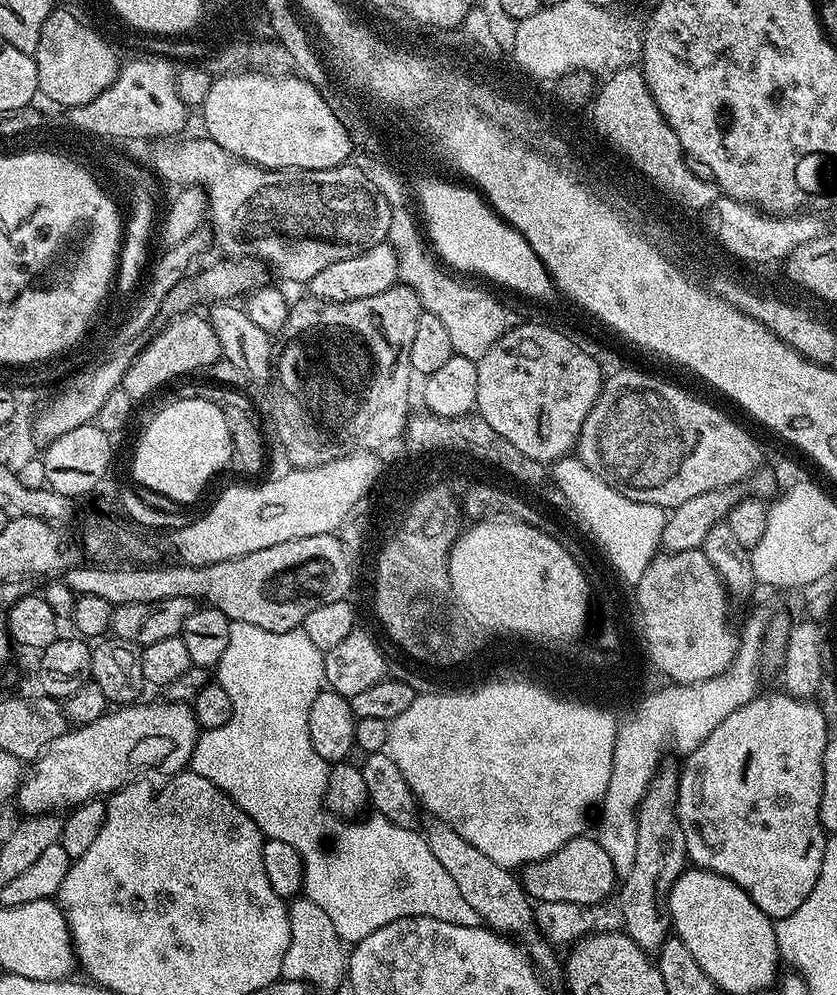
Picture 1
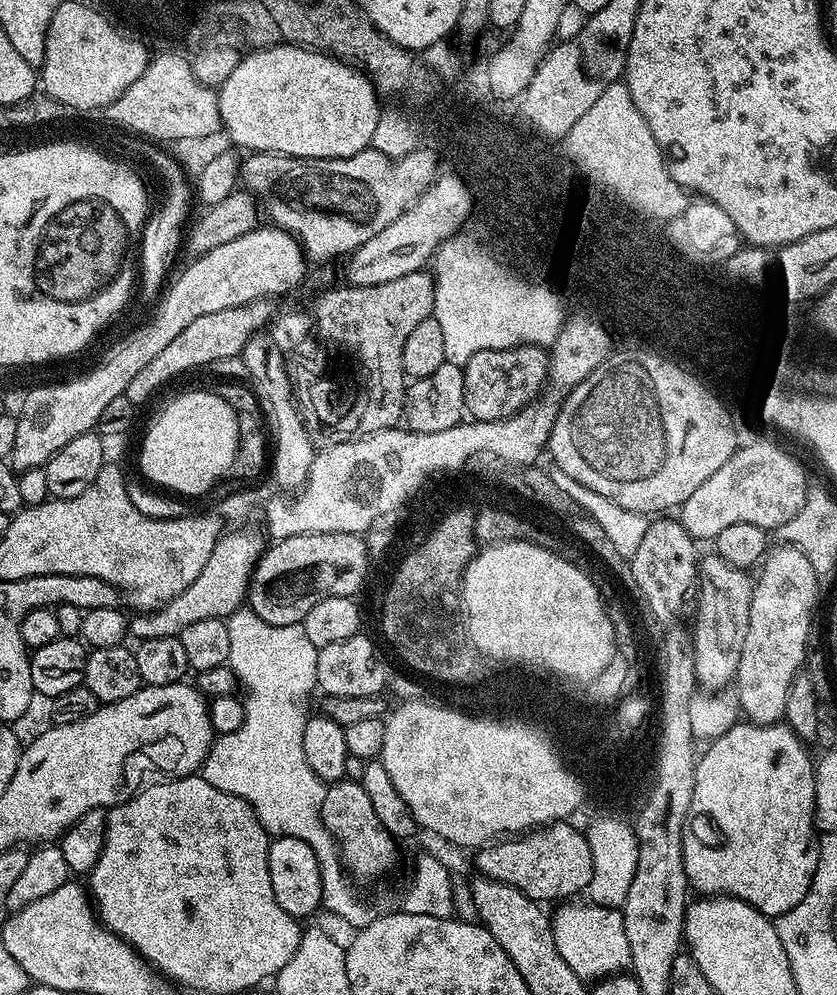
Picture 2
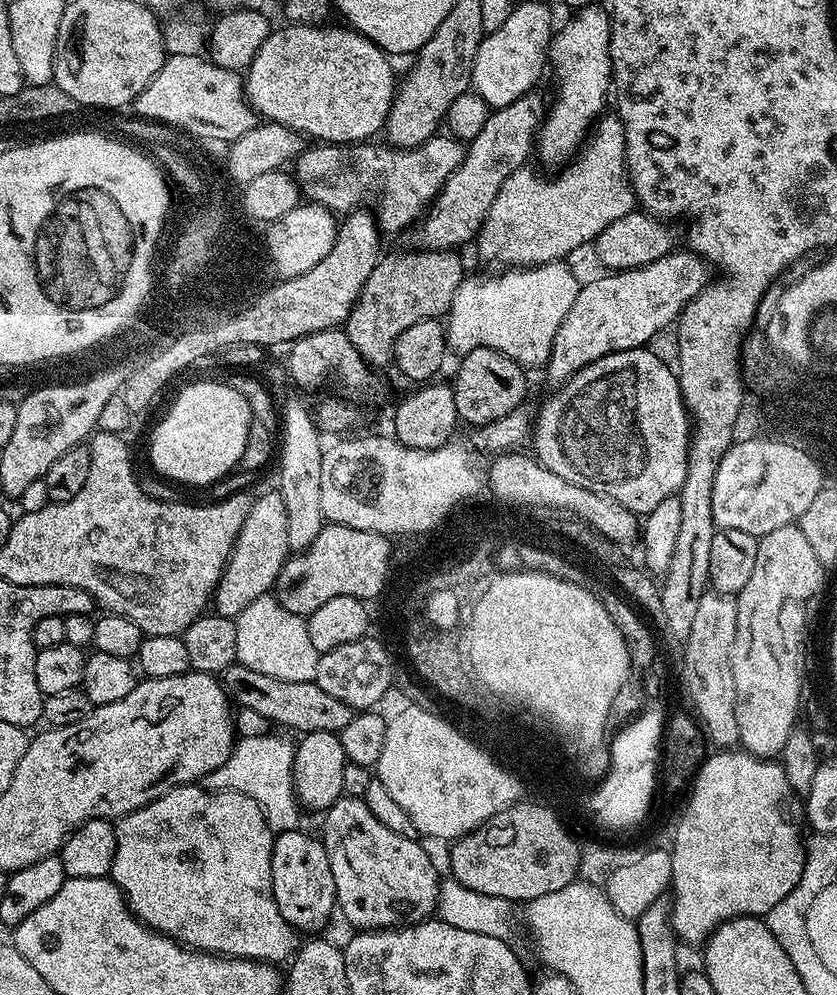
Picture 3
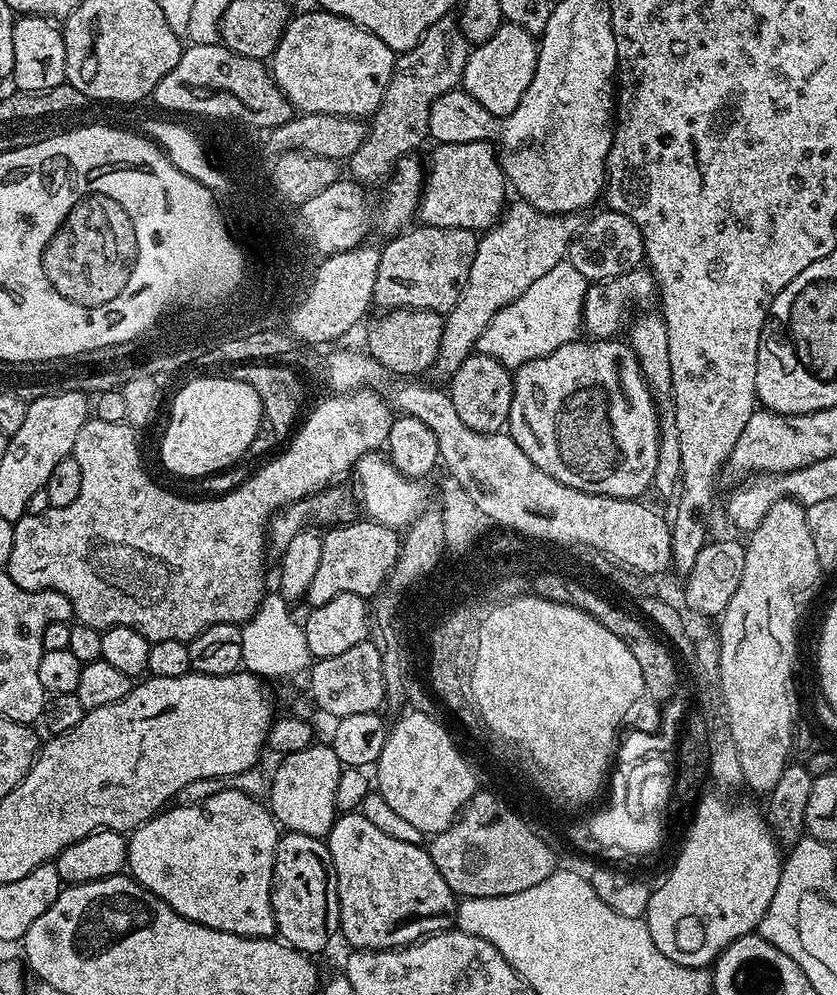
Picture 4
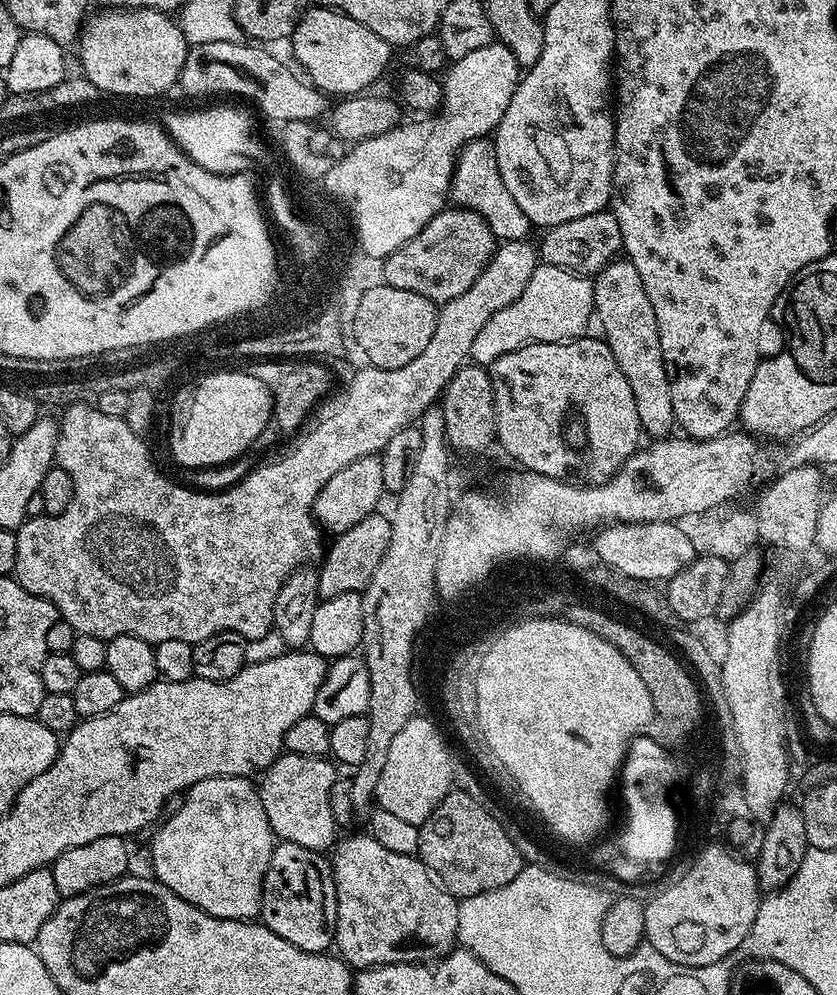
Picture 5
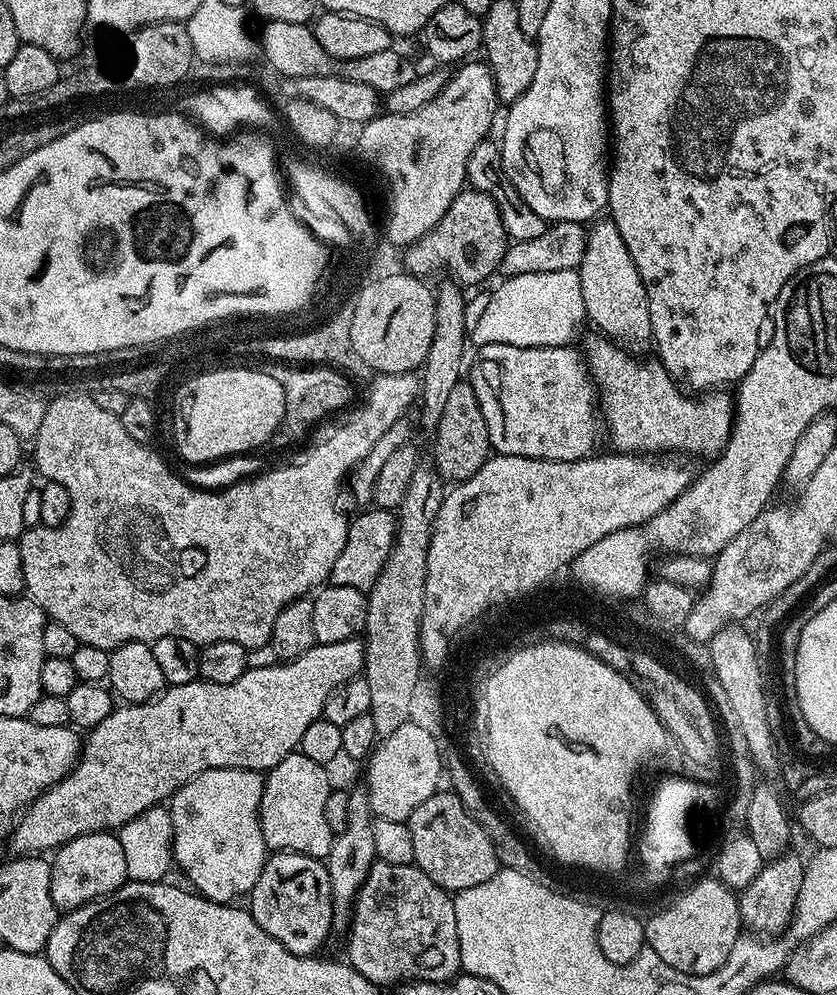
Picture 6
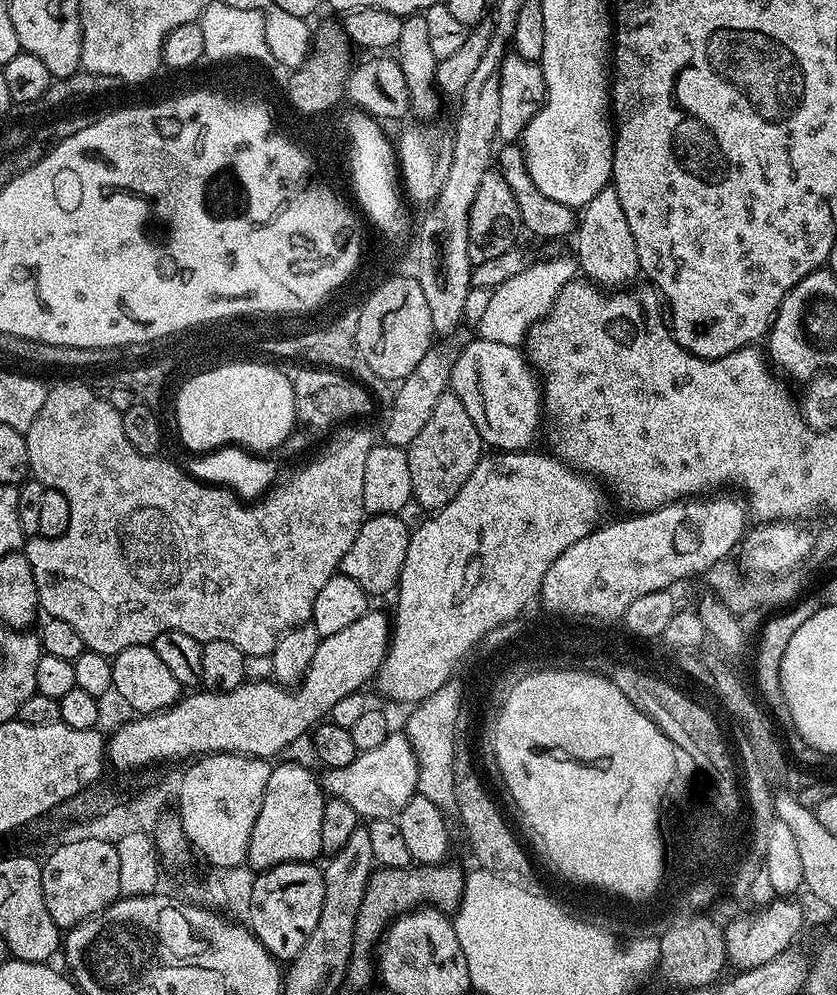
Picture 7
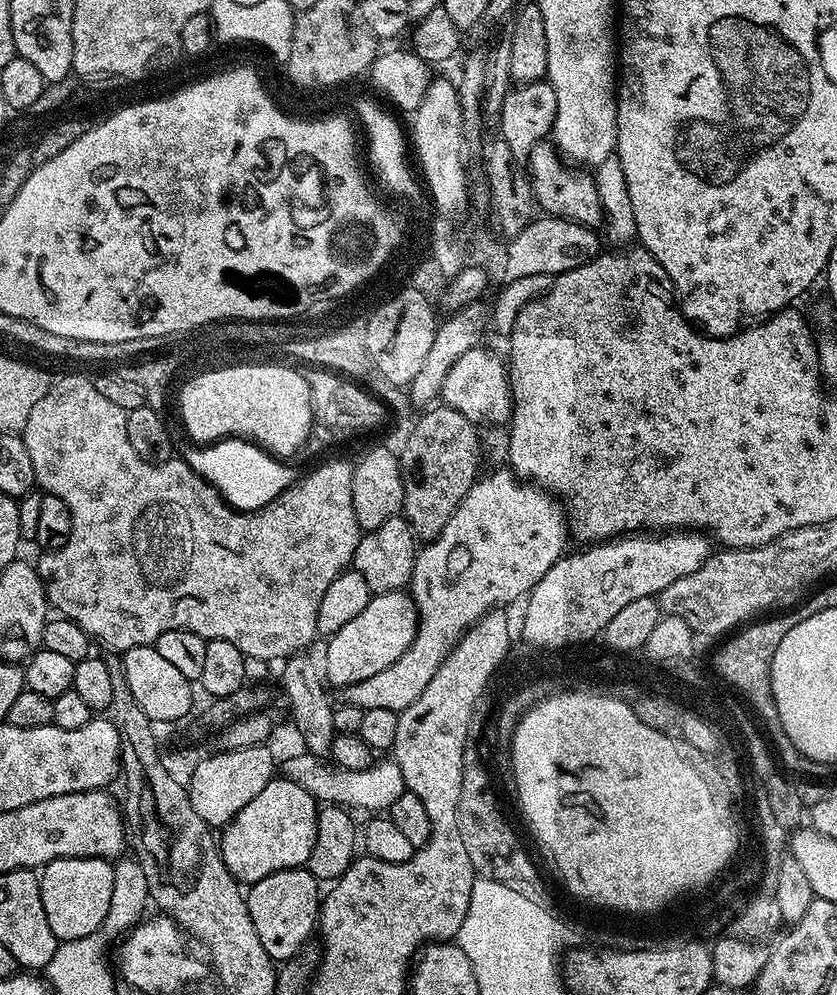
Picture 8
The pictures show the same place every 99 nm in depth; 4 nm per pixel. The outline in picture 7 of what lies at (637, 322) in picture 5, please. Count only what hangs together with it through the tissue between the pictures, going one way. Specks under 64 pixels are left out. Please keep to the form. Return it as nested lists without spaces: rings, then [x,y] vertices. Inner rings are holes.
[[[603,188],[590,198],[588,205],[579,213],[574,229],[575,240],[574,255],[579,271],[593,284],[605,290],[620,290],[631,285],[635,276],[641,275],[638,246],[634,246],[634,234],[630,234],[630,226],[626,223],[626,214],[622,210],[622,202],[618,202],[615,188]]]

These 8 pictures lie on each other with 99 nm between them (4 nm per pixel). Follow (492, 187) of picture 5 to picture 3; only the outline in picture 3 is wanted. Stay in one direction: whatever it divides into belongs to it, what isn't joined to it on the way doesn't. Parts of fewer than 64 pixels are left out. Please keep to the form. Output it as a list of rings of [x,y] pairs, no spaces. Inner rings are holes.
[[[445,135],[431,136],[417,148],[379,148],[376,142],[361,142],[355,146],[326,143],[310,146],[294,161],[294,179],[311,203],[321,204],[333,214],[357,211],[361,207],[360,200],[366,199],[371,192],[380,191],[374,215],[381,233],[403,233],[423,217],[440,195],[444,183],[464,161],[465,145],[451,135]]]

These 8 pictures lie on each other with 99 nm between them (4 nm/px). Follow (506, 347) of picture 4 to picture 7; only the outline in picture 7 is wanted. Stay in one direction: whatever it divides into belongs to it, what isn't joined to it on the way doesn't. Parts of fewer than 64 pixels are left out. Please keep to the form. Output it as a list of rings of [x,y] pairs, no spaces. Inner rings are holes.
[[[572,254],[554,256],[550,260],[540,260],[537,264],[536,261],[529,263],[520,274],[487,293],[488,301],[480,312],[479,339],[520,348],[525,343],[528,331],[552,309],[561,290],[577,276],[578,265]]]

